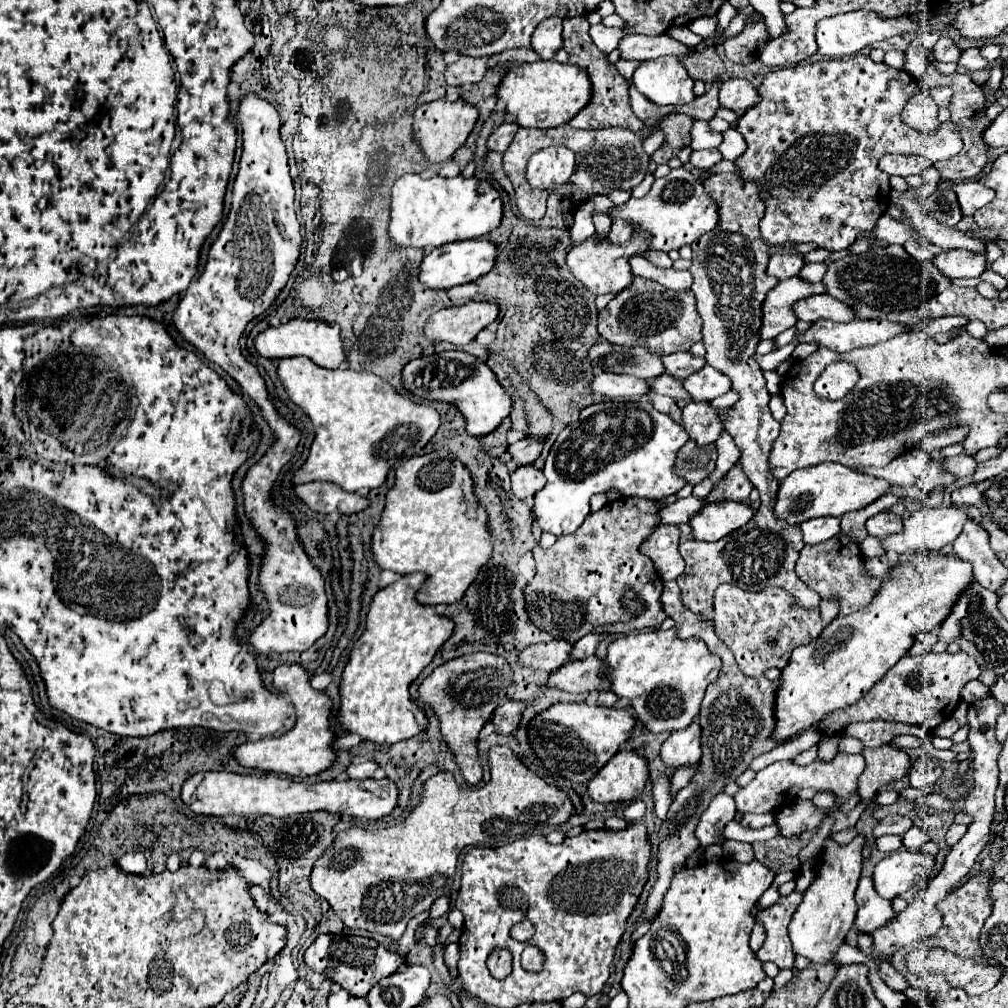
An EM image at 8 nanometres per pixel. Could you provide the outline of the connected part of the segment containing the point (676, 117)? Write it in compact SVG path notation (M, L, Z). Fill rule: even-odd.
M682 113L664 115L658 123L658 129L664 133L664 145L660 149L672 149L672 155L678 153L680 147L690 145L690 117Z

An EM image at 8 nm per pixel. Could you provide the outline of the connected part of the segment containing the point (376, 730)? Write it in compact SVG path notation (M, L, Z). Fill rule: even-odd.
M418 573L402 575L372 597L366 629L354 643L350 659L342 671L338 687L340 711L336 721L344 731L356 733L364 741L392 745L418 735L428 725L424 711L412 703L408 687L452 635L452 621L436 615L432 607L420 605L414 599L422 579L424 575Z

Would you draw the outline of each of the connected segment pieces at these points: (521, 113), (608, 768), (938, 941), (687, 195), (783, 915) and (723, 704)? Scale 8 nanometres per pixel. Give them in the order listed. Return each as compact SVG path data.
M554 59L548 61L534 61L524 63L520 67L512 67L506 71L498 85L498 99L506 103L506 113L514 117L514 123L518 127L538 127L538 129L550 129L556 125L568 123L588 101L590 101L590 79L588 75L570 63L558 63Z
M620 749L588 783L588 795L598 803L632 801L648 781L648 761L634 751Z
M978 873L974 875L968 883L964 883L962 887L954 889L942 903L938 903L938 911L942 913L944 917L944 925L942 929L936 933L934 939L930 939L930 945L938 945L938 947L944 947L948 951L954 951L958 957L962 959L976 959L980 963L986 963L986 965L994 965L994 959L988 959L982 949L980 949L980 943L978 943L978 937L980 937L980 929L986 921L986 917L990 915L990 907L992 907L992 901L988 897L988 891L990 891L990 873Z
M684 167L672 169L666 177L656 179L648 195L644 195L642 199L630 197L622 207L614 205L608 211L608 217L612 221L622 219L632 227L632 231L638 231L642 237L646 237L650 249L664 253L670 253L672 249L680 249L684 245L692 245L700 235L712 231L718 225L716 203L704 195L702 183L698 183Z
M792 891L790 895L782 897L776 905L772 905L770 909L758 915L766 927L766 941L756 953L760 961L772 961L780 969L794 969L796 953L788 937L788 925L800 901L802 901L802 893Z
M666 581L662 591L662 605L664 613L674 619L674 629L678 637L698 637L702 639L708 649L722 659L722 671L710 687L706 687L706 695L700 709L700 727L702 727L702 767L700 773L692 777L692 781L678 791L666 819L660 823L658 831L658 865L656 865L656 883L652 887L652 893L644 905L642 915L634 923L634 931L638 925L654 921L654 917L660 913L664 905L664 897L670 891L672 877L676 875L674 867L682 865L686 867L686 859L698 849L698 839L694 837L694 829L698 825L698 819L702 811L708 807L710 799L722 791L722 787L728 781L734 781L742 771L746 771L752 757L766 753L776 747L776 743L770 739L770 731L774 729L774 691L778 683L768 681L764 677L748 677L740 671L734 655L724 647L724 643L714 633L714 623L704 617L696 615L690 609L682 607L680 591L676 581Z

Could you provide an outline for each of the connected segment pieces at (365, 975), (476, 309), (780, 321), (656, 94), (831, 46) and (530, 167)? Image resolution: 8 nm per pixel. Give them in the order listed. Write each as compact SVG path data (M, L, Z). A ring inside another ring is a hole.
M318 935L314 943L306 949L304 961L312 971L324 973L328 979L346 989L350 995L366 997L366 993L374 983L378 983L378 979L392 975L402 965L404 957L400 957L394 951L388 951L374 939L354 935Z
M470 301L466 305L448 307L434 313L426 321L424 335L434 343L448 341L452 345L466 345L496 317L498 317L496 303Z
M800 277L780 281L762 303L760 339L774 339L778 333L792 327L796 323L792 303L814 293L824 293L824 287L820 283L806 283Z
M678 55L648 59L638 65L632 77L636 89L658 105L680 105L694 99L694 81Z
M850 11L844 15L836 15L836 17L828 17L818 21L816 25L816 41L818 41L818 53L824 57L832 57L832 59L842 59L842 57L850 57L860 53L860 49L874 45L890 35L902 35L902 33L910 33L916 31L916 21L914 17L896 17L896 19L886 19L880 15L874 15L872 11Z
M544 147L528 159L526 179L532 187L538 189L568 185L574 163L574 151L570 151L568 147Z

